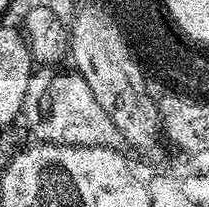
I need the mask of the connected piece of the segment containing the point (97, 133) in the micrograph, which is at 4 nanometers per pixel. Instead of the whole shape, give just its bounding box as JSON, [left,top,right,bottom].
[21,66,124,150]

